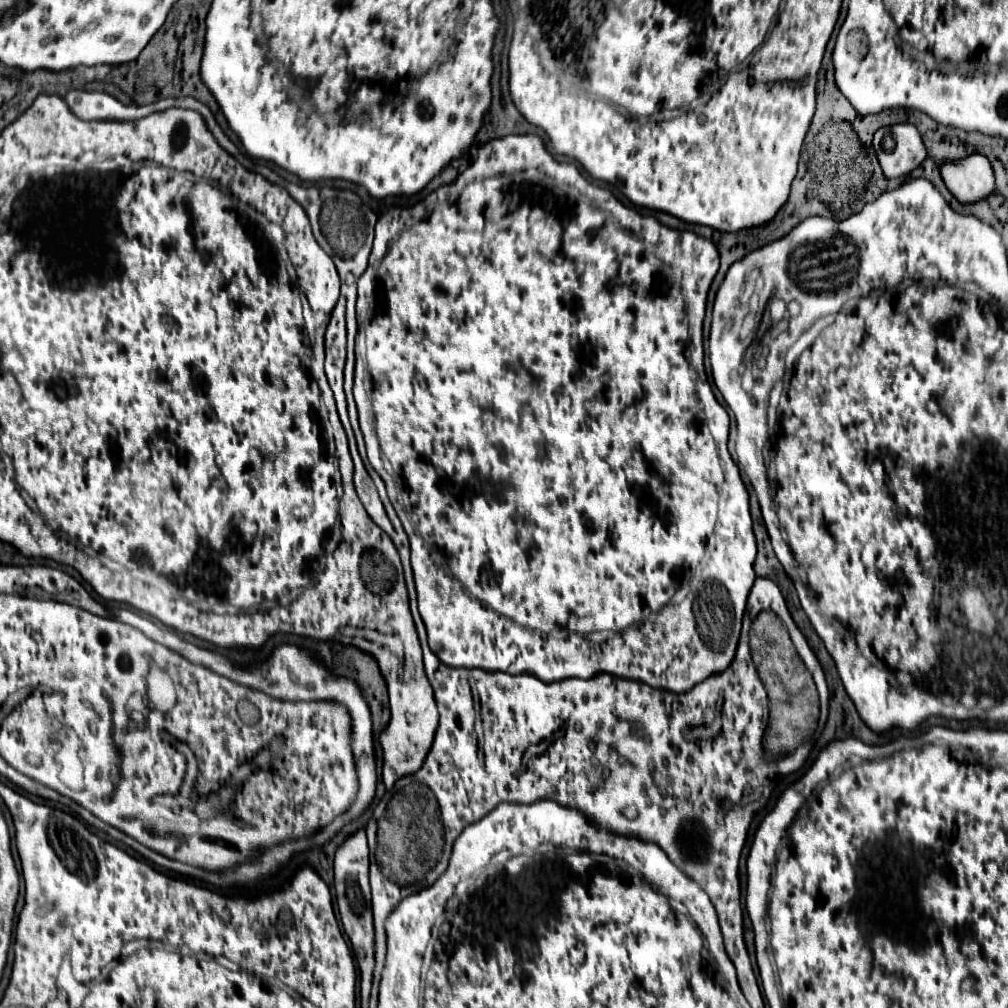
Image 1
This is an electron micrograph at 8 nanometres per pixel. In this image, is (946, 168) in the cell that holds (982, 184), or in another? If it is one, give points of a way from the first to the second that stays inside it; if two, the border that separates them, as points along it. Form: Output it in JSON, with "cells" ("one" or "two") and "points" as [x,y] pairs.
{"cells":"one","points":[[964,179]]}

